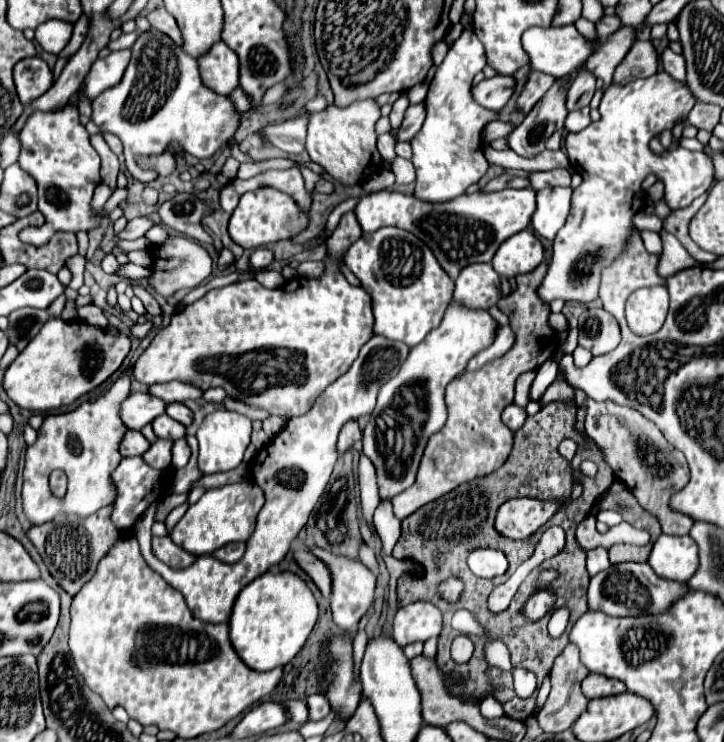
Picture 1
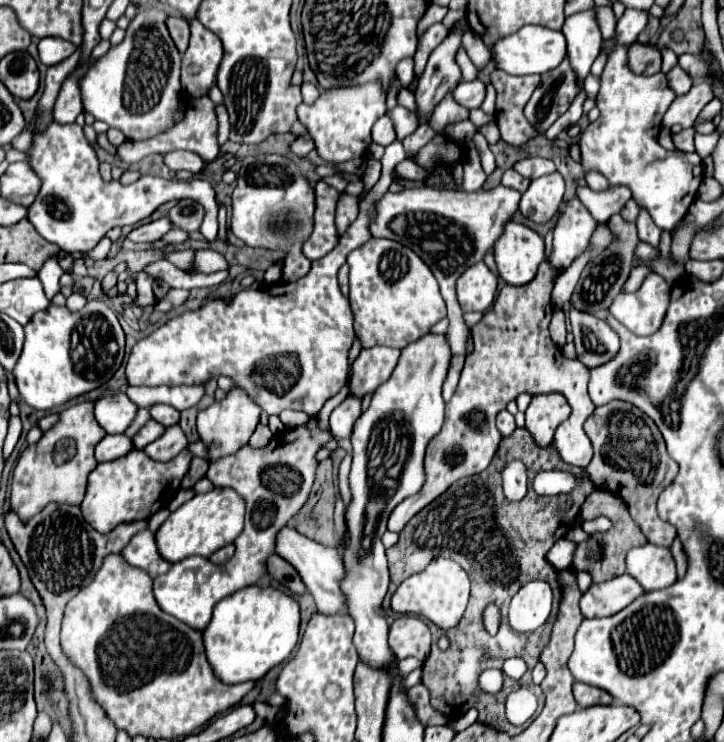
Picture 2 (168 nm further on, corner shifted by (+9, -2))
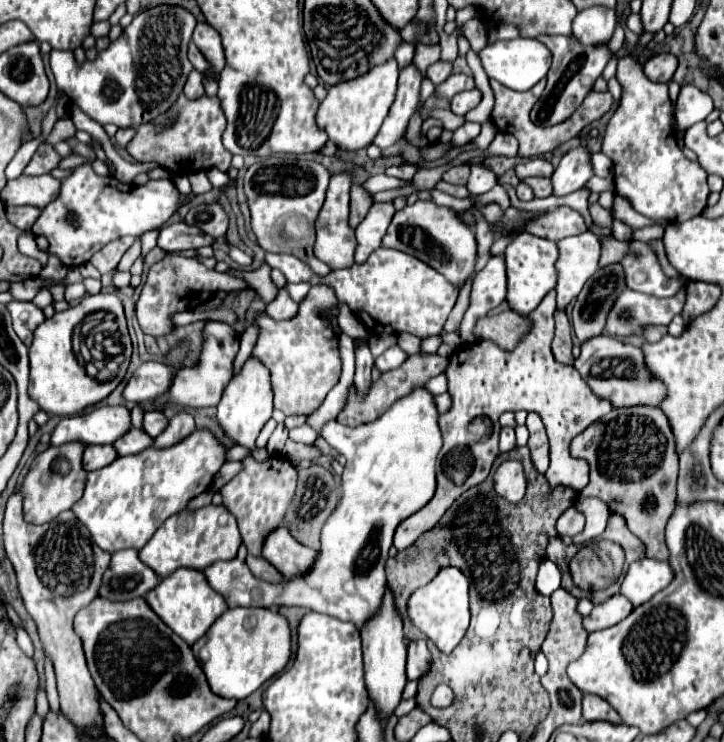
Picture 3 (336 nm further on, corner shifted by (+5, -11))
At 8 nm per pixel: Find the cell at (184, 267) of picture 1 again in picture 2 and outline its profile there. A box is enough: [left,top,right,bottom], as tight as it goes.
[189,250,229,274]

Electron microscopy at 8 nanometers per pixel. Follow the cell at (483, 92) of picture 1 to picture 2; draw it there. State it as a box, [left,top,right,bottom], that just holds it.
[453,80,485,110]

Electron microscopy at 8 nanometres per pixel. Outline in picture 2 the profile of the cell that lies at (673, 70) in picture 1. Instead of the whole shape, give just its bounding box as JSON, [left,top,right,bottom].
[667,66,691,94]

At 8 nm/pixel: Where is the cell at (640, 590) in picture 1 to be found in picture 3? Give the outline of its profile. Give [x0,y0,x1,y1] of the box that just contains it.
[583,593,633,633]

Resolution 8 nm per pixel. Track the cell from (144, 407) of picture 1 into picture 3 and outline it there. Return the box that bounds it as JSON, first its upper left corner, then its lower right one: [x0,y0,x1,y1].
[51,407,131,445]

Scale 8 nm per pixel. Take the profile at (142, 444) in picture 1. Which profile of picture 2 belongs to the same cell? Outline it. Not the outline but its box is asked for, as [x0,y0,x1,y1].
[95,434,133,462]

